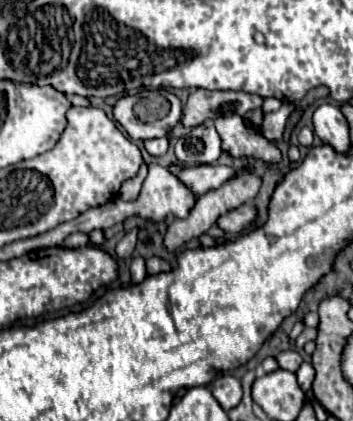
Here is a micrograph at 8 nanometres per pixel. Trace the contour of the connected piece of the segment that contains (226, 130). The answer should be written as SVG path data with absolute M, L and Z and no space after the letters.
M232 114L214 120L214 126L222 140L222 150L232 158L254 158L268 166L276 166L282 160L282 152L274 142L262 136L260 130L248 126L244 118Z

